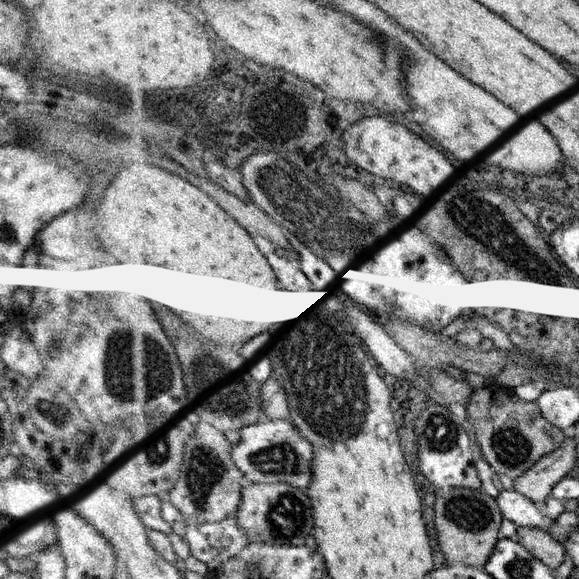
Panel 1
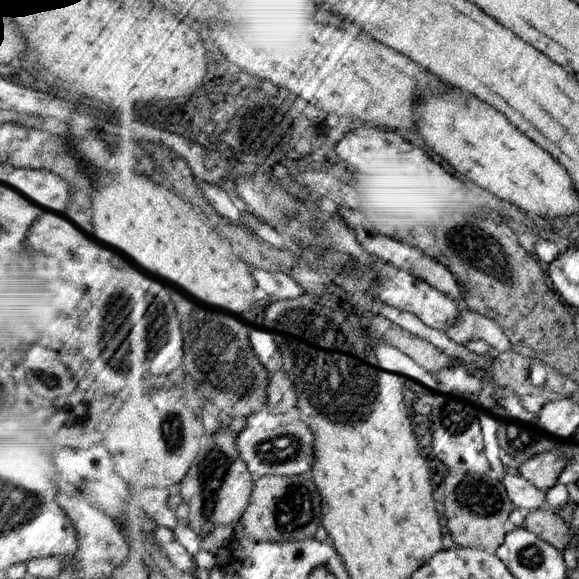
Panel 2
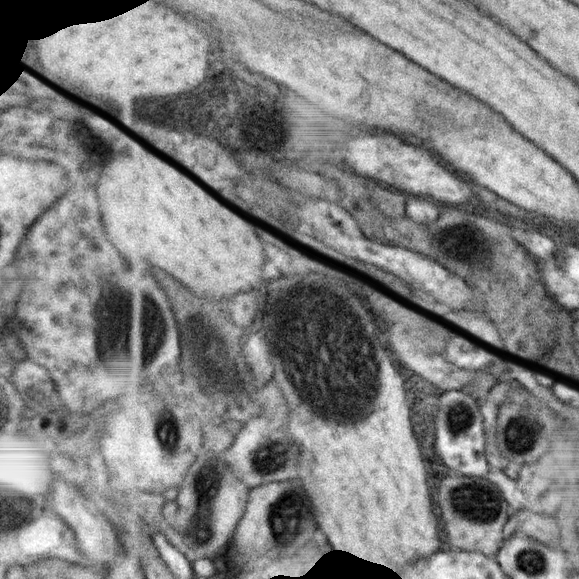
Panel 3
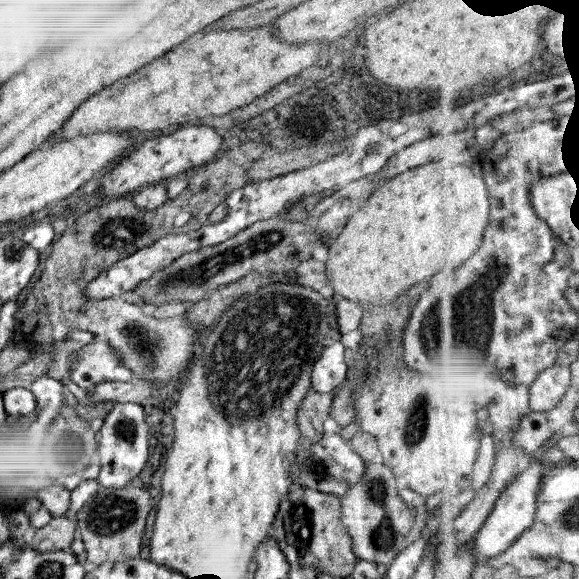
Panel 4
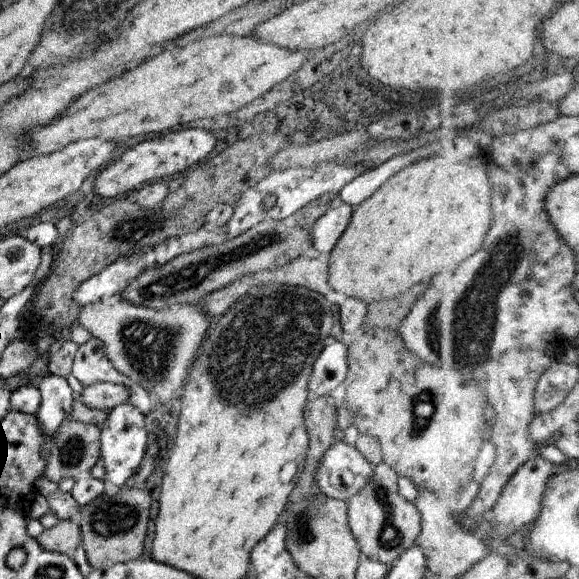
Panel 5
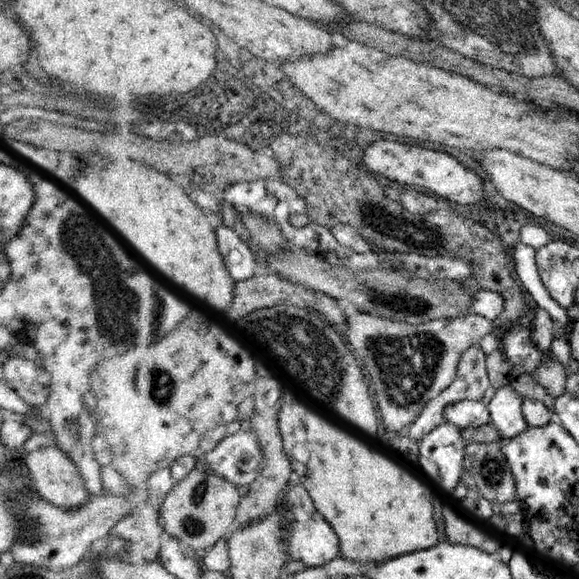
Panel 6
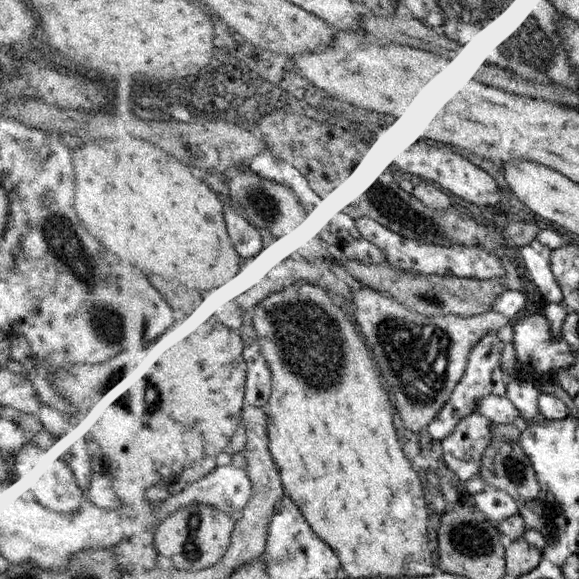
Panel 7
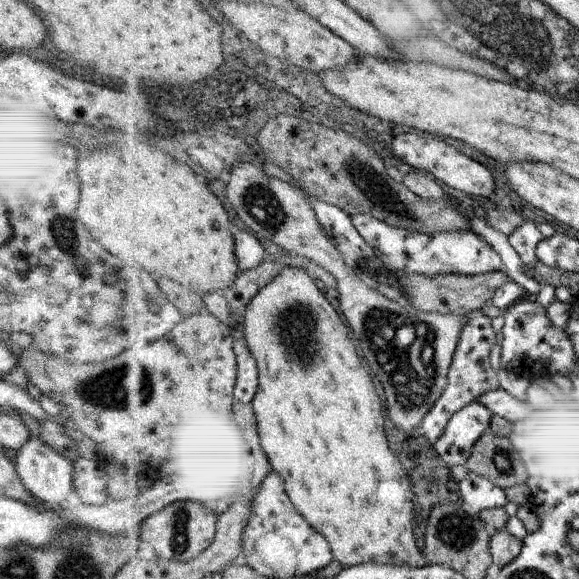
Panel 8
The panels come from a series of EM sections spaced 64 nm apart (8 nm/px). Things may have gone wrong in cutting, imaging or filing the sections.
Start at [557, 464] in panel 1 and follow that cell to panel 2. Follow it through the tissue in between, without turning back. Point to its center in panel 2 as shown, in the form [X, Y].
[543, 471]

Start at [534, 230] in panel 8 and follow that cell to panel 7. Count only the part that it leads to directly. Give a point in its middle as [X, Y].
[535, 256]

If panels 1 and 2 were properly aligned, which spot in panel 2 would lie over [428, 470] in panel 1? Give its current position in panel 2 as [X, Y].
[440, 455]

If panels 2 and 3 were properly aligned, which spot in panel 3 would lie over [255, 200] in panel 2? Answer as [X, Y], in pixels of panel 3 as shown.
[254, 199]

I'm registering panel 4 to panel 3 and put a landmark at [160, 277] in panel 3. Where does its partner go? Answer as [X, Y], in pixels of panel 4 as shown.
[423, 286]

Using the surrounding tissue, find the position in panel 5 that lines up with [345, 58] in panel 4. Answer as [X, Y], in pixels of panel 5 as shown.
[345, 58]

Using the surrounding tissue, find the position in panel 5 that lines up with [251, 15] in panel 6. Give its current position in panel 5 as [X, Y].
[324, 11]

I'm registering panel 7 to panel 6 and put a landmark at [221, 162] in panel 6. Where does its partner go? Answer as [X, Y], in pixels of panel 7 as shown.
[222, 144]

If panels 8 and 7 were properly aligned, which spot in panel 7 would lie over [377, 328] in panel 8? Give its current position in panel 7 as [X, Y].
[383, 334]

